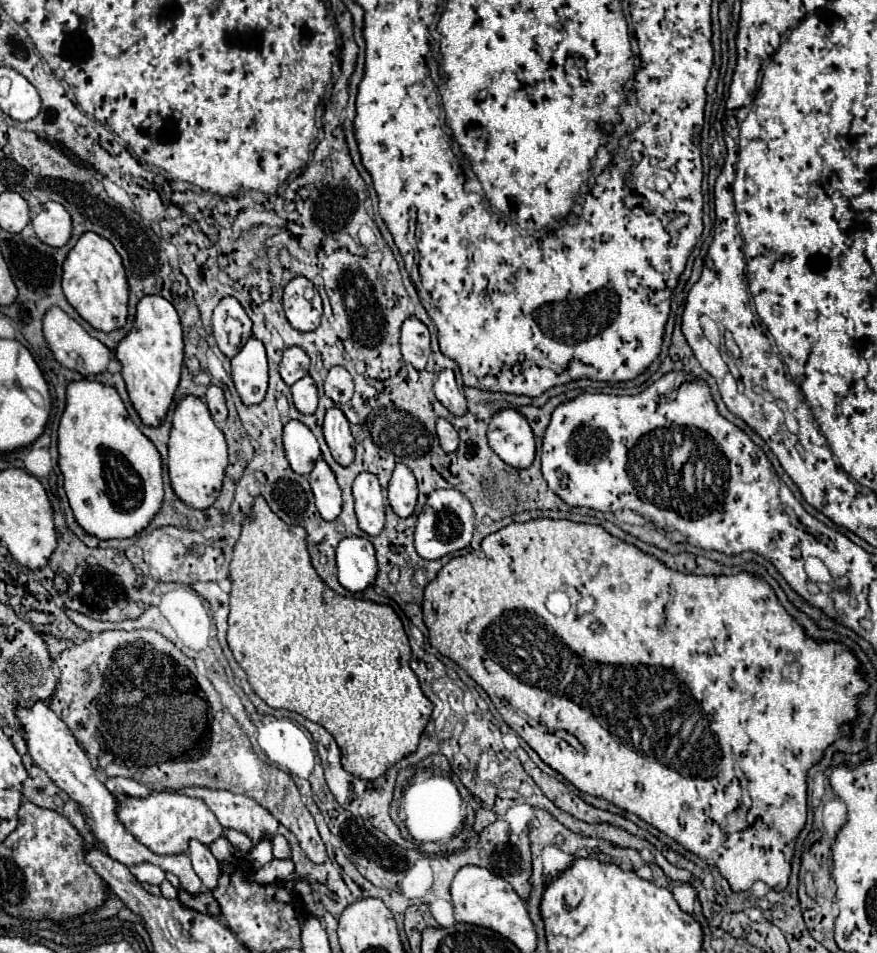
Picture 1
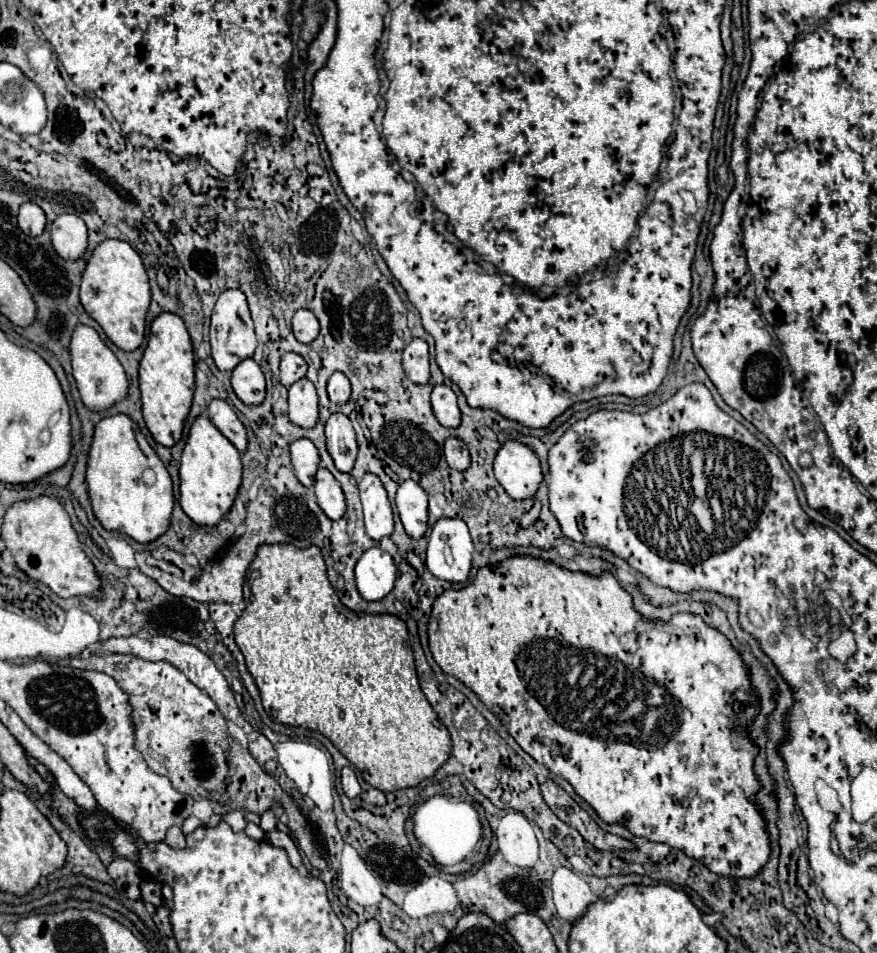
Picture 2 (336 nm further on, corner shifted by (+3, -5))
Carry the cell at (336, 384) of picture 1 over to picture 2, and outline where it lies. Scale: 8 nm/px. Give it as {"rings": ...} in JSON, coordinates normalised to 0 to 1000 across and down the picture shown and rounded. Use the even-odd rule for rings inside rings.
{"rings":[[[382,390],[375,401],[373,401],[373,411],[375,411],[375,420],[380,424],[393,424],[400,416],[400,403],[396,399],[396,395],[391,390]]]}

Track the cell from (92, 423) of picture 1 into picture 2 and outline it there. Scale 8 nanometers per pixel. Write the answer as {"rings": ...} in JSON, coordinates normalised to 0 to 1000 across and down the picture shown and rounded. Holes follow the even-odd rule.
{"rings":[[[131,434],[113,441],[106,451],[106,462],[99,478],[97,495],[101,527],[108,544],[120,556],[136,556],[152,567],[165,571],[181,565],[193,554],[193,544],[197,535],[197,506],[174,474],[158,470],[154,458],[154,443],[143,434]],[[172,493],[172,506],[165,504],[165,495]]]}

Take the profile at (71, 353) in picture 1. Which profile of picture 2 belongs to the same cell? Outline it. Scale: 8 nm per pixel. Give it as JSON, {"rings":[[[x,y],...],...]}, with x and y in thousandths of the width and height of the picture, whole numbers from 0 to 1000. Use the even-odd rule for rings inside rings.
{"rings":[[[90,340],[81,353],[79,361],[81,371],[81,384],[83,384],[83,397],[88,401],[88,409],[92,413],[92,420],[104,430],[117,430],[127,424],[140,420],[145,416],[145,395],[131,371],[120,363],[120,359],[113,355],[113,350],[97,340]]]}

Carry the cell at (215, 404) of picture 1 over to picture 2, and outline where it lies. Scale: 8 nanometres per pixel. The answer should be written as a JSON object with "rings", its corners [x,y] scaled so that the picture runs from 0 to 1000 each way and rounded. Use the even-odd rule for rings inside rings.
{"rings":[[[243,420],[236,430],[238,441],[250,449],[250,453],[273,472],[279,474],[282,470],[282,453],[270,434],[263,430],[263,426],[257,420]]]}

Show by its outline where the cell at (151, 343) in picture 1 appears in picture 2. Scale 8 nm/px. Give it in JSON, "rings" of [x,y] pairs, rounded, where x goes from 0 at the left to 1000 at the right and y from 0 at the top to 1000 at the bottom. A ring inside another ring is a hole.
{"rings":[[[195,327],[181,329],[172,338],[170,359],[158,382],[158,409],[163,422],[165,445],[179,466],[197,468],[209,453],[209,441],[218,428],[222,409],[220,363],[211,338]]]}

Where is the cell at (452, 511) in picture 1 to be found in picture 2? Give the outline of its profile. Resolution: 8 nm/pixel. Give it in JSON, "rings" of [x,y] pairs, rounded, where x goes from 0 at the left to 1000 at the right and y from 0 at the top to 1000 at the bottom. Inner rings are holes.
{"rings":[[[503,544],[496,548],[487,569],[485,594],[510,611],[530,611],[537,596],[539,569],[528,546]]]}

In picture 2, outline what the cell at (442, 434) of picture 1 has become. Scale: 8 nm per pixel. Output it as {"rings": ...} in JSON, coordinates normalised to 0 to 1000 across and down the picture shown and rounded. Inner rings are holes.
{"rings":[[[510,460],[507,462],[507,481],[510,487],[519,493],[530,493],[535,489],[535,472],[523,460]]]}

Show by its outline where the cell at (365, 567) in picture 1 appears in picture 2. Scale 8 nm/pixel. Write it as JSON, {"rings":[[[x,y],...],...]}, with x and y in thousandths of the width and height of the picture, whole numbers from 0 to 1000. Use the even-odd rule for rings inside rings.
{"rings":[[[425,573],[416,577],[405,592],[405,613],[407,621],[416,630],[434,630],[439,627],[450,611],[453,594],[439,577]]]}

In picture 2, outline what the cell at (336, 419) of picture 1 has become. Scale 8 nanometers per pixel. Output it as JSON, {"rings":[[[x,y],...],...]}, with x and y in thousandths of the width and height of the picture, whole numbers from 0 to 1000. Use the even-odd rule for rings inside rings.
{"rings":[[[389,432],[380,434],[371,445],[371,458],[373,472],[382,485],[382,491],[387,495],[400,495],[407,478],[407,464],[400,441]]]}

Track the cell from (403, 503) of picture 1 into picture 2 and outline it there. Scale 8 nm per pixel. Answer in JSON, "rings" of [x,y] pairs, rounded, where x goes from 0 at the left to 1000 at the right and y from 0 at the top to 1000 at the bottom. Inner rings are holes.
{"rings":[[[462,504],[455,508],[450,531],[462,558],[469,565],[480,565],[487,554],[487,516],[473,504]]]}

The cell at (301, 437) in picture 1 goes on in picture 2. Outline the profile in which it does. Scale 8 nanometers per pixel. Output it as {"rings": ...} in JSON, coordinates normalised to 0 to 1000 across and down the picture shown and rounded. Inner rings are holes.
{"rings":[[[341,460],[341,462],[332,464],[330,474],[332,474],[336,499],[341,502],[341,506],[345,510],[355,512],[359,506],[359,495],[364,491],[364,476],[361,476],[359,466],[350,460]]]}

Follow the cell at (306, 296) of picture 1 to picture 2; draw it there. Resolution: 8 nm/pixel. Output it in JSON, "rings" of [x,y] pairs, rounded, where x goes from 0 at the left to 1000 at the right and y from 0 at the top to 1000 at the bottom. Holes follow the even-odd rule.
{"rings":[[[343,323],[343,325],[336,327],[336,332],[334,332],[334,350],[345,361],[352,361],[352,359],[357,359],[361,355],[361,350],[364,350],[364,338],[357,332],[355,325]]]}

